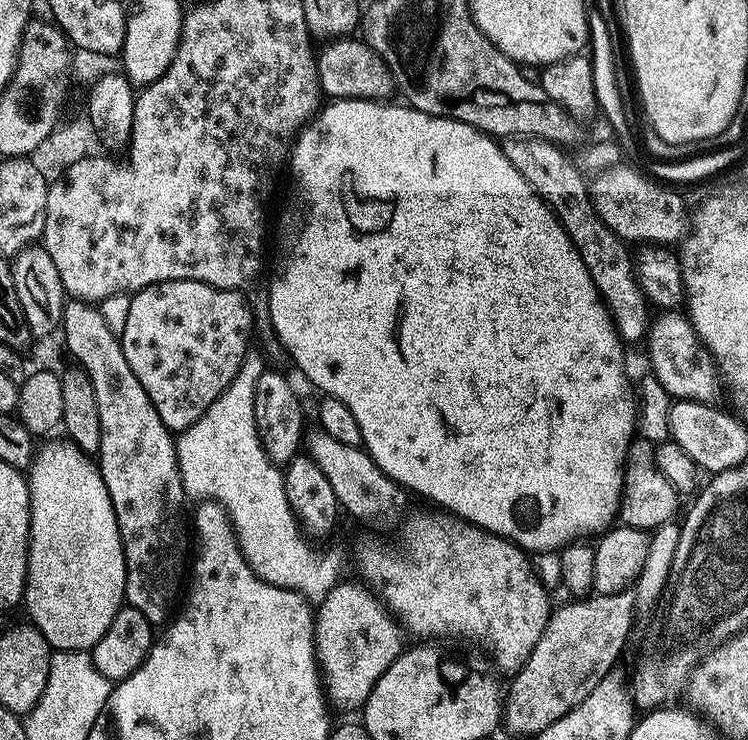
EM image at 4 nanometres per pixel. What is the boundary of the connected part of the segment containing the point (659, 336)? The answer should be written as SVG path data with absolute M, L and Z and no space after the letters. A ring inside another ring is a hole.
M660 310L651 317L646 331L650 375L676 400L711 401L714 394L715 369L692 329L687 315L680 310Z

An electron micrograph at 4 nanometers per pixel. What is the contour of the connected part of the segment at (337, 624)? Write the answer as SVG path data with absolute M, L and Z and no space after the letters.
M333 583L332 589L319 601L314 612L315 662L318 665L319 679L322 681L322 692L327 703L331 707L333 704L340 712L352 712L355 708L356 711L363 709L378 678L386 674L388 667L396 661L396 657L402 651L400 645L402 634L393 617L381 607L377 597L376 600L372 597L375 595L371 591L359 583L356 584Z

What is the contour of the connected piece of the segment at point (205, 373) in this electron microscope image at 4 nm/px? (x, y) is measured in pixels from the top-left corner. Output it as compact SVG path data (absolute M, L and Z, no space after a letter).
M167 280L146 286L141 292L131 293L130 314L126 314L126 326L118 333L122 354L126 354L126 362L130 362L130 370L134 370L134 378L138 378L138 382L142 382L142 390L146 390L146 394L150 394L150 402L154 402L154 410L158 410L162 422L169 430L189 428L195 420L202 418L205 410L222 395L226 386L230 386L230 382L238 374L242 362L249 356L248 343L252 340L252 332L254 333L253 305L250 303L249 297L246 298L244 295L245 293L240 290L215 288L197 280Z

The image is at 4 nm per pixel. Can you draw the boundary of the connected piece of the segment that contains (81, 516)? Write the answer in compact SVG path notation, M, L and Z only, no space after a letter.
M67 438L51 440L44 442L49 442L49 444L44 444L41 448L39 445L35 449L32 463L26 472L28 493L30 494L30 534L28 535L28 573L24 583L22 608L28 611L27 619L36 625L36 629L44 635L46 642L53 650L58 652L88 652L98 642L98 638L102 638L102 634L106 634L106 630L110 630L110 622L114 622L114 614L118 614L118 610L125 607L126 562L118 534L118 522L114 514L114 506L110 502L110 494L106 490L106 482L102 478L97 461Z

